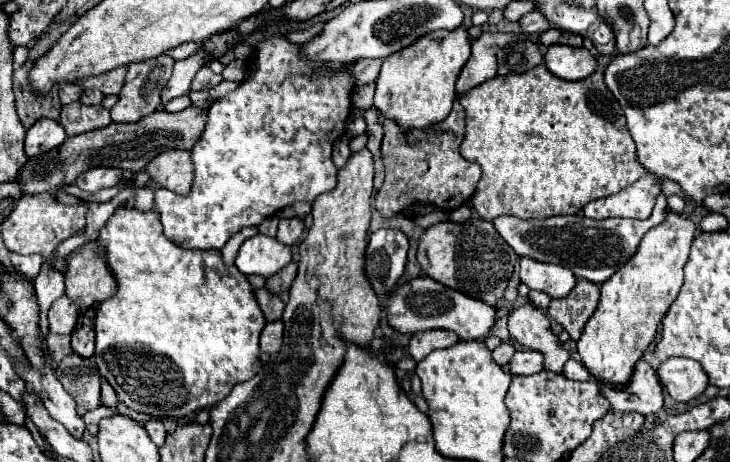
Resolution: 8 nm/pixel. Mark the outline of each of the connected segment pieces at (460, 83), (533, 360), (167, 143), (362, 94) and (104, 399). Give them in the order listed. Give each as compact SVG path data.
M483 33L477 41L473 41L473 53L457 79L457 95L467 93L487 79L493 79L497 75L497 51L509 43L519 43L525 39L529 37L515 33Z
M517 351L509 361L509 365L511 373L519 375L533 375L537 371L543 371L543 359L539 351Z
M187 107L185 111L179 111L179 113L153 111L153 115L139 119L137 123L111 123L109 127L101 127L101 131L91 131L89 135L67 137L65 143L59 145L57 149L51 149L35 159L27 159L17 181L21 183L23 193L35 195L45 191L55 193L63 183L67 185L75 183L79 173L99 165L131 169L139 173L159 153L165 153L171 149L189 151L199 139L199 135L203 133L205 123L207 123L207 109L199 109L199 107Z
M375 83L365 85L365 87L357 87L353 91L351 99L359 109L369 109L369 107L373 107L373 95L375 95Z
M105 379L101 381L101 403L103 403L105 407L113 407L113 409L115 409L117 403L119 403L113 387L111 387L109 383L105 383Z

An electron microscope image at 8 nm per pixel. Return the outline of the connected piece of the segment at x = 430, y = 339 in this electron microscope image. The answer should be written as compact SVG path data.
M437 329L437 331L423 331L417 335L411 335L411 341L407 345L409 355L415 361L425 359L431 351L435 349L445 349L451 347L459 341L457 335L453 335L453 331L445 331L445 329Z

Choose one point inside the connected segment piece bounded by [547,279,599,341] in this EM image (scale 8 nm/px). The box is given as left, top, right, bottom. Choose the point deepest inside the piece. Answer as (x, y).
(571, 312)

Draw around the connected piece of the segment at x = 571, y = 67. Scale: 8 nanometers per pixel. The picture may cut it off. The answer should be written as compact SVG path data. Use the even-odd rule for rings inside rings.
M551 45L545 53L547 69L567 81L579 81L589 77L597 69L595 57L585 49L573 49L569 45Z

